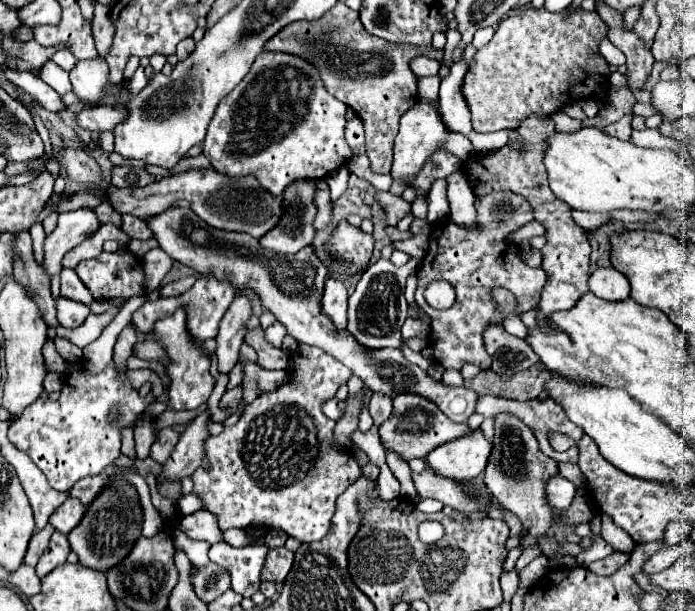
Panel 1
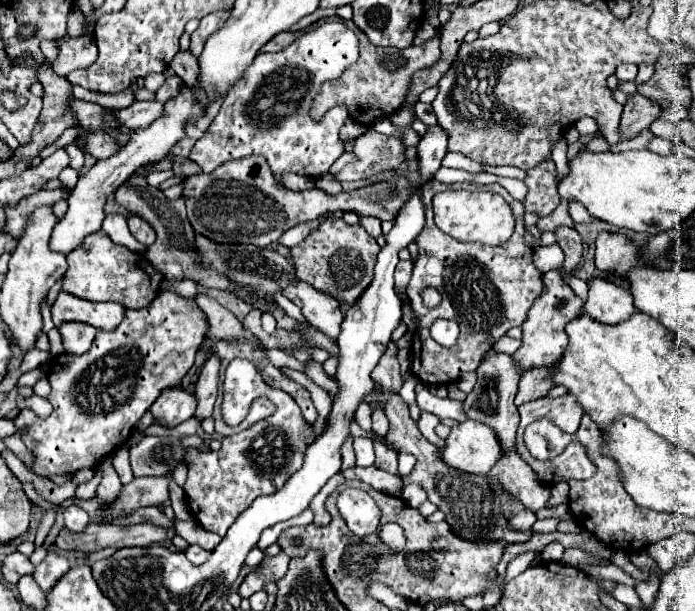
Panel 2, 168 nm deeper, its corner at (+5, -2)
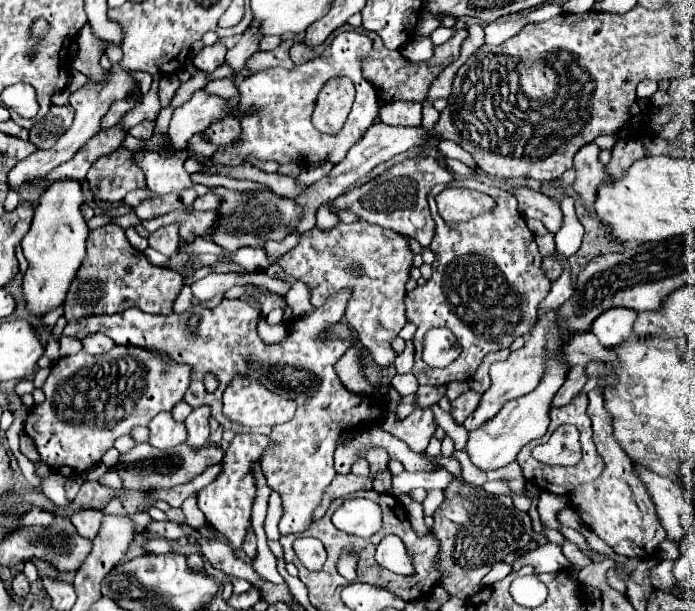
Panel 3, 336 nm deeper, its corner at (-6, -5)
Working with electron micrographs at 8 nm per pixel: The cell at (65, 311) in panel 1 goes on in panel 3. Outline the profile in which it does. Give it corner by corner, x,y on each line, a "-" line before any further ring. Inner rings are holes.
93,334
83,340
83,350
89,354
103,354
103,352
111,350
113,346
117,346
117,344
111,342
111,338
107,338
105,334

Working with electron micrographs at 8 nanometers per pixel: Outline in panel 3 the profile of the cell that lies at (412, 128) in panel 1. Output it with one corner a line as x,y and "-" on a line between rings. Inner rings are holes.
527,186
515,190
515,198
521,204
523,218
537,218
537,220
541,220
543,226
547,228
547,232
551,232
551,234
555,234
561,228
563,216
561,216
557,200
551,200
551,198
539,194
539,192
533,192

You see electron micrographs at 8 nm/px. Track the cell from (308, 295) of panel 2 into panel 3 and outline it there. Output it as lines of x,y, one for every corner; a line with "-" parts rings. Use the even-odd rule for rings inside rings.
293,280
293,288
289,290
289,294
285,298
287,298
287,304
293,308
295,318
307,316
313,310
313,306
309,302
309,288
299,280

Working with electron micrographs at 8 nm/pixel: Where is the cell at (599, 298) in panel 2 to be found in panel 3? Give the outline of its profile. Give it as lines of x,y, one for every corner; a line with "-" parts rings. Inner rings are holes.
613,308
603,312
591,326
591,332
599,338
601,346
605,348
613,348
623,344
631,330
633,330
633,322
637,318
635,310
627,310
627,308

